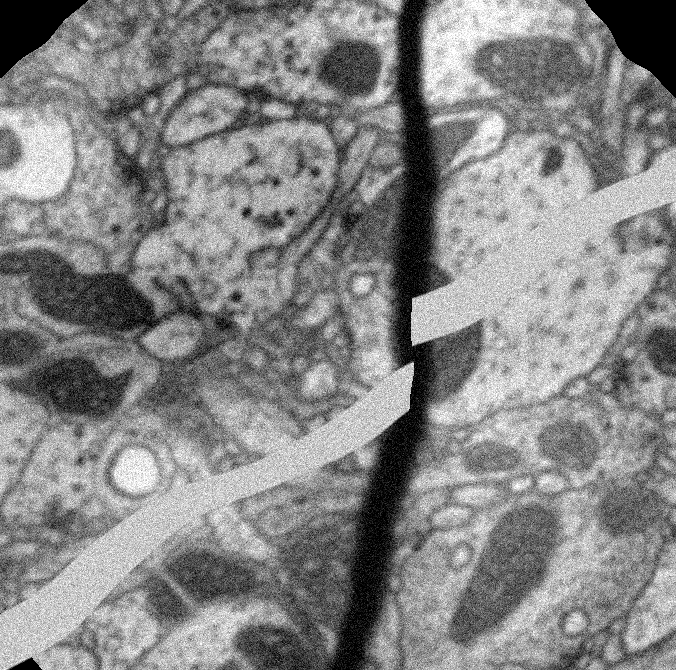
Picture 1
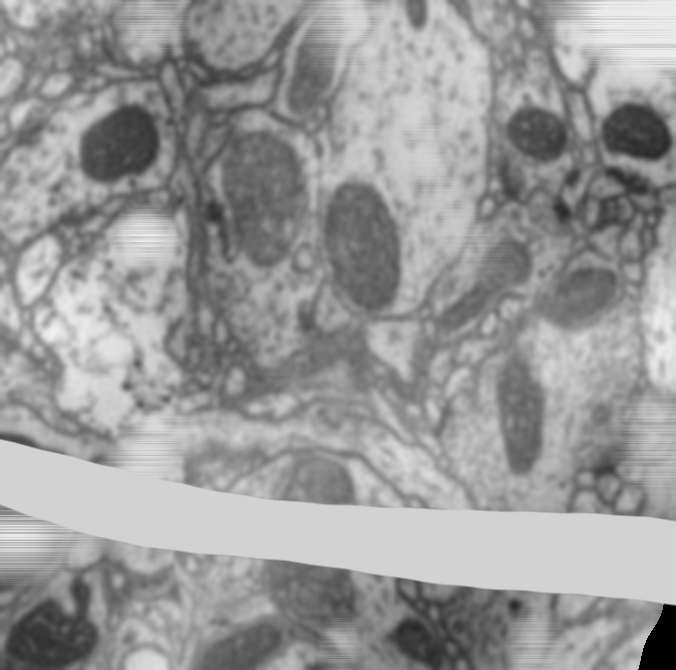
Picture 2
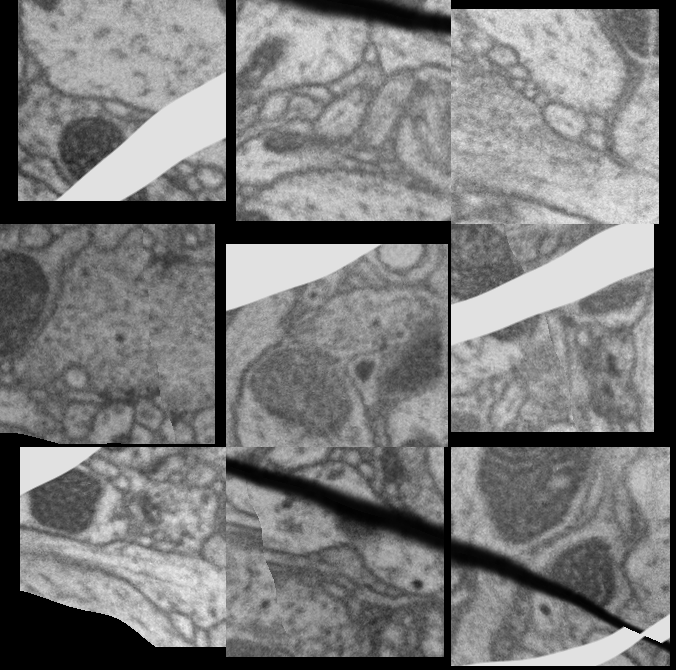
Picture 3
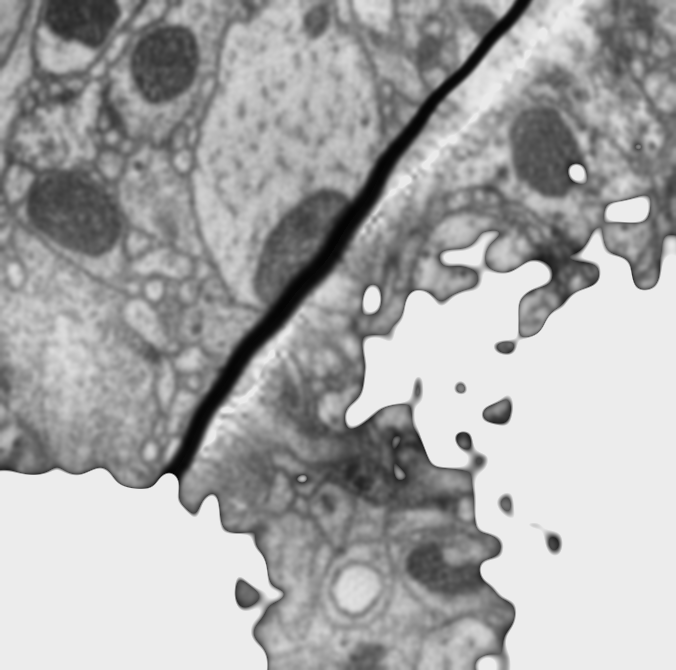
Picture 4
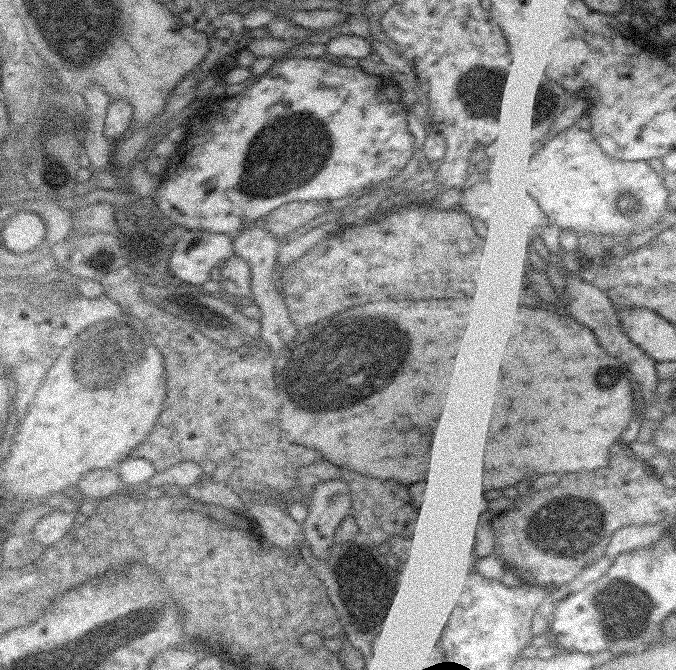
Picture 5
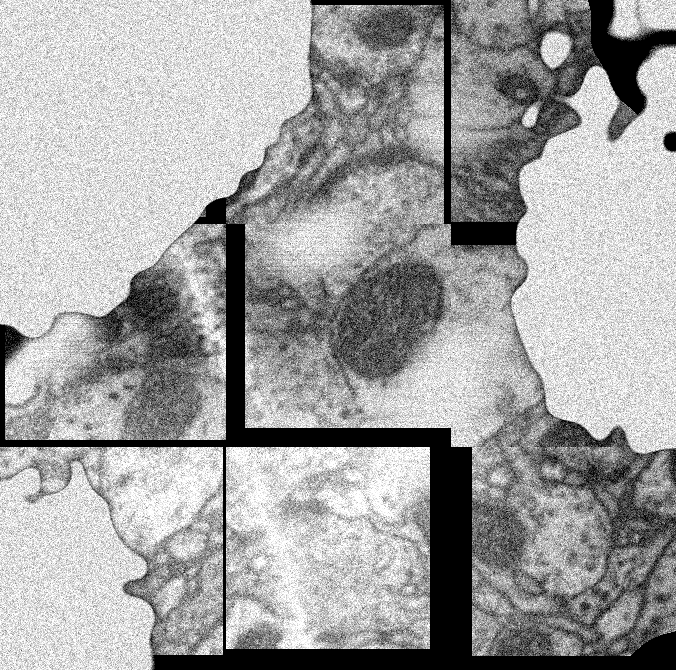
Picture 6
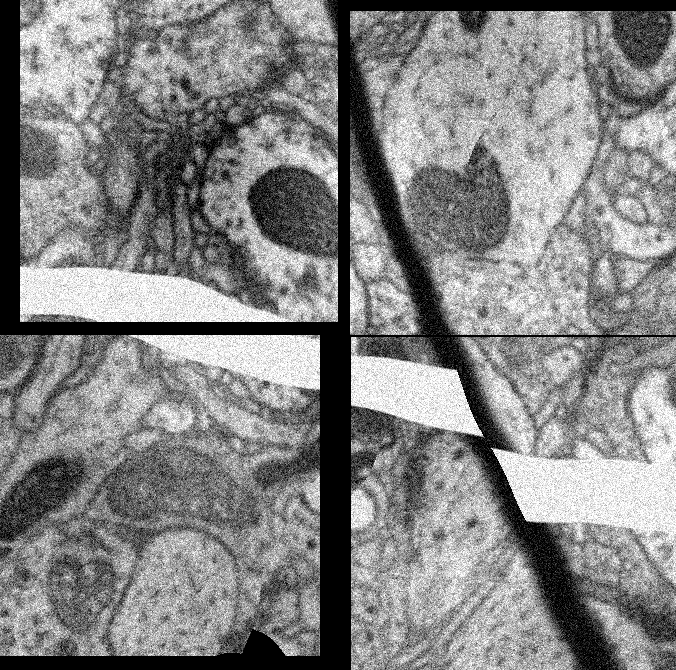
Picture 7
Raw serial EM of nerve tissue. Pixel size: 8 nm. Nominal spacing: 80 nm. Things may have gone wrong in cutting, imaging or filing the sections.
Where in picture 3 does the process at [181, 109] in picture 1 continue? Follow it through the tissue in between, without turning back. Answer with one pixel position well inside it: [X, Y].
[304, 450]

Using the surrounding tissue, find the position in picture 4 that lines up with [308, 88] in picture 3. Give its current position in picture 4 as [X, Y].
[445, 61]

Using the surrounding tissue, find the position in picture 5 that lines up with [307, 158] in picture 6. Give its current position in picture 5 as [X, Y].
[368, 183]

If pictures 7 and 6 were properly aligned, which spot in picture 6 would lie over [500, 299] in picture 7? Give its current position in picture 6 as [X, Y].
[309, 402]

